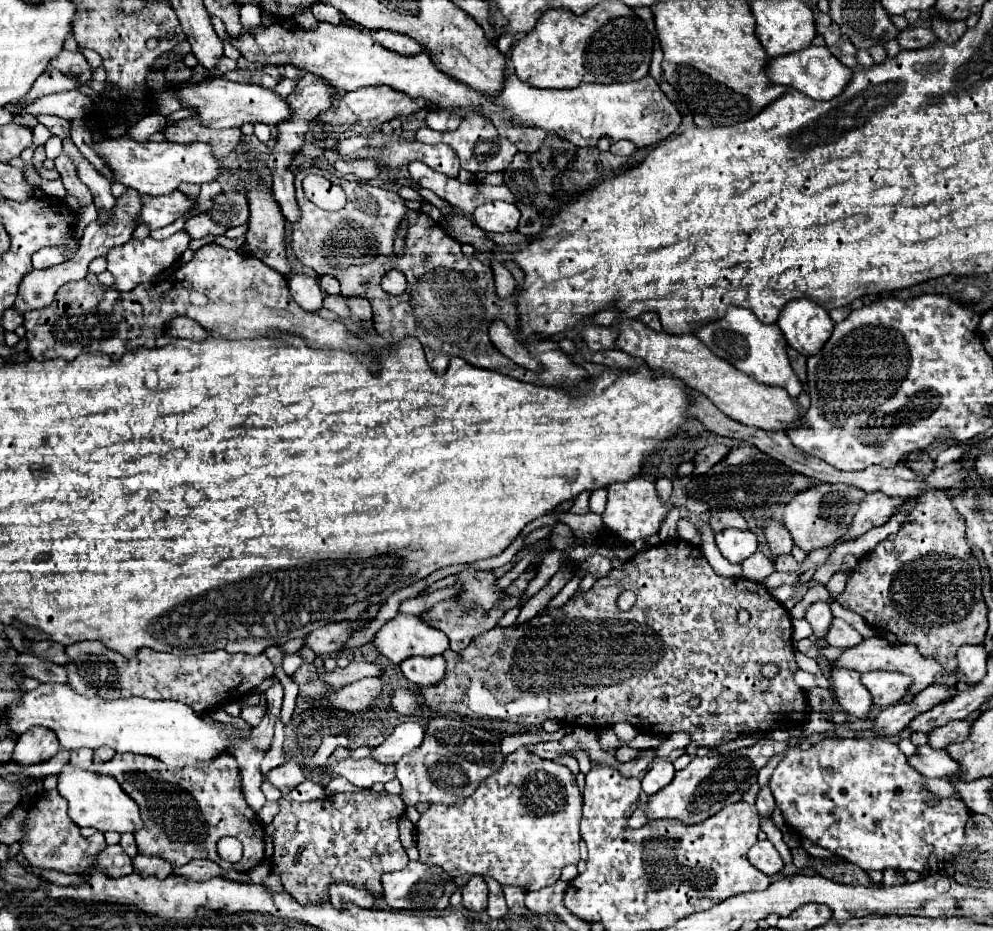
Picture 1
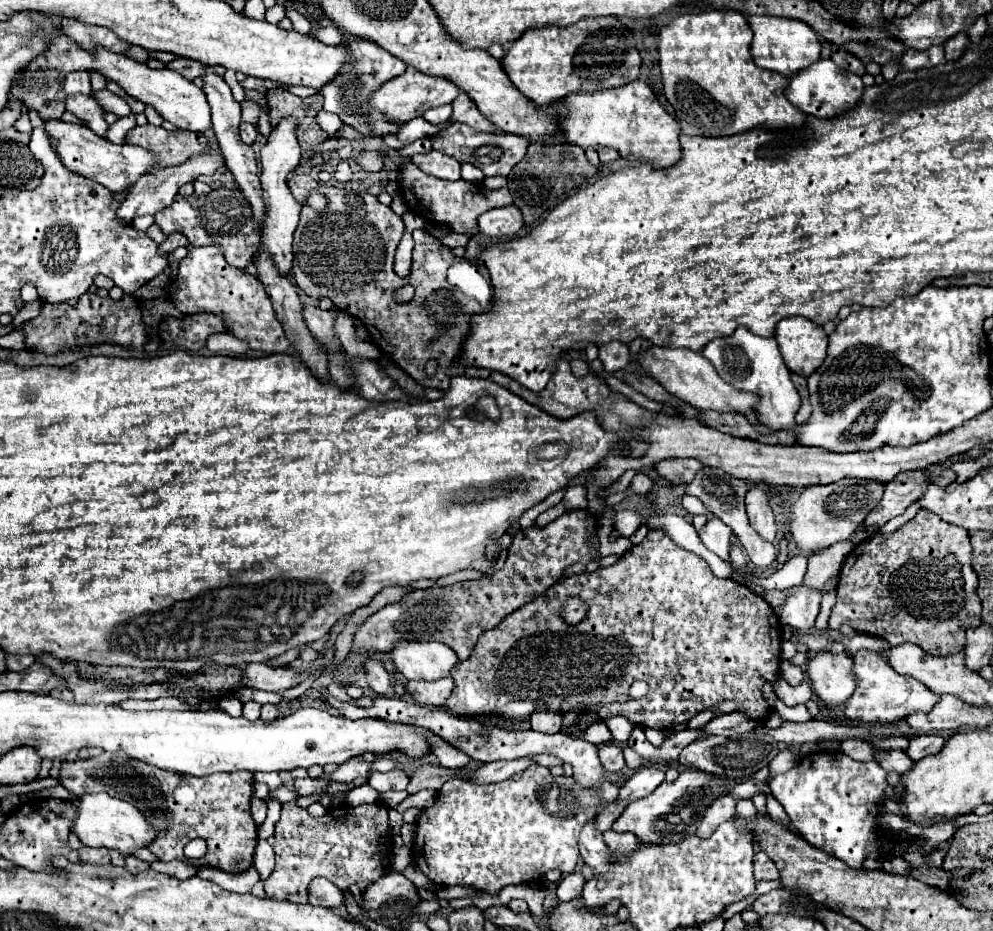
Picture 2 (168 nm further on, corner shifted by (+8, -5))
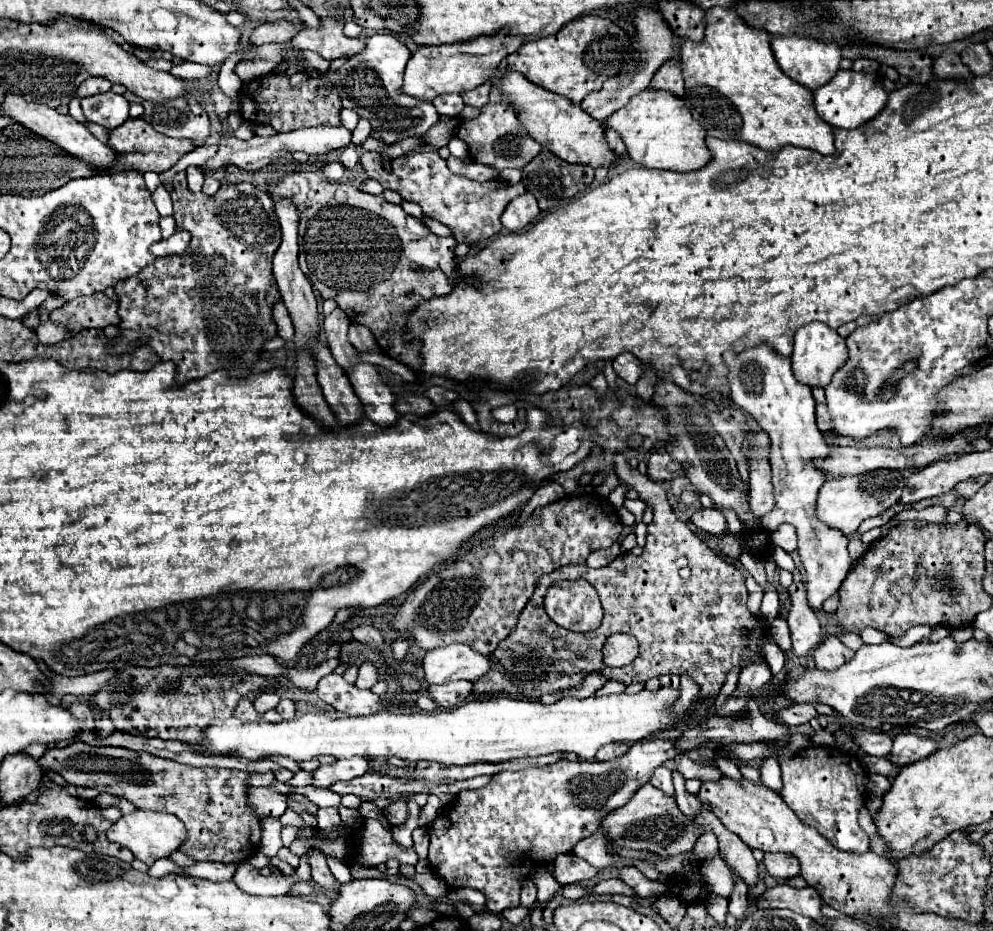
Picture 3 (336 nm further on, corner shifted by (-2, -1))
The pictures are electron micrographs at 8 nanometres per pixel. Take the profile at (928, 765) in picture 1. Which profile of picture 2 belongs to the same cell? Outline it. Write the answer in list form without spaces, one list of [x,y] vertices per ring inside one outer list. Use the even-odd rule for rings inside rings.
[[[884,750],[884,752],[878,752],[876,760],[882,764],[884,770],[898,772],[898,774],[906,774],[914,766],[912,758],[908,758],[908,754],[904,754],[902,750],[888,750],[888,752]]]

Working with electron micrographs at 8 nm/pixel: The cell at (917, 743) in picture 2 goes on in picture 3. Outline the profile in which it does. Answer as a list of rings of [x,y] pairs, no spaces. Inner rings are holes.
[[[898,734],[894,738],[892,750],[886,756],[886,760],[890,760],[894,766],[908,766],[914,764],[926,756],[930,756],[936,750],[938,742],[932,738],[922,738],[916,734]]]

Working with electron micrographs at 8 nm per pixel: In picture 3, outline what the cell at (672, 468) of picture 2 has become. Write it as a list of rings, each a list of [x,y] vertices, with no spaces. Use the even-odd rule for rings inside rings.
[[[654,452],[648,460],[648,476],[654,482],[666,482],[676,476],[684,476],[684,468],[674,462],[668,452]]]

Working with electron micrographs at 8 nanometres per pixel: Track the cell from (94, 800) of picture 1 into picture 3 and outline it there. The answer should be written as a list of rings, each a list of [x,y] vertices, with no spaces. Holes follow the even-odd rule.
[[[136,810],[132,814],[124,814],[118,822],[114,822],[112,828],[106,832],[106,836],[110,842],[118,842],[118,844],[126,846],[134,854],[134,858],[152,866],[158,858],[168,858],[172,852],[180,850],[180,844],[186,842],[186,828],[172,814]]]

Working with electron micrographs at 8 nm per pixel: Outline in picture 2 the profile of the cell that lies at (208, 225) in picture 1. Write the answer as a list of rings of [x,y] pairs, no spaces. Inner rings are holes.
[[[174,232],[174,234],[170,234],[170,236],[160,244],[160,254],[168,254],[168,252],[180,248],[180,246],[188,246],[188,240],[184,238],[184,234]]]

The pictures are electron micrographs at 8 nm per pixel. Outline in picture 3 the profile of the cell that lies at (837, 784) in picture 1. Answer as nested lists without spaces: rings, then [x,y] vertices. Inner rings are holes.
[[[812,746],[790,760],[780,762],[782,768],[782,800],[806,824],[816,828],[838,850],[862,854],[870,848],[868,834],[858,824],[858,810],[866,800],[866,772],[856,756],[838,748]]]

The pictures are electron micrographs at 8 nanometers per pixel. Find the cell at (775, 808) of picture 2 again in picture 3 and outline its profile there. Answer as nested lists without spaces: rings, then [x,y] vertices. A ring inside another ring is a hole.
[[[768,758],[766,762],[762,762],[762,766],[758,768],[760,770],[760,778],[762,782],[766,782],[768,788],[774,788],[776,792],[780,792],[780,764],[778,764],[778,758]]]

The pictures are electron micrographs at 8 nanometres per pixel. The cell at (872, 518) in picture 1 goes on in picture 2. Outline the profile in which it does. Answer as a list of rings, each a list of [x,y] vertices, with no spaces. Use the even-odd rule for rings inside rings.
[[[922,470],[898,474],[892,482],[886,484],[880,504],[876,506],[876,510],[868,512],[864,526],[866,528],[868,526],[878,526],[878,528],[884,526],[888,520],[902,514],[910,504],[914,504],[924,494],[926,486],[928,486],[928,478]]]

